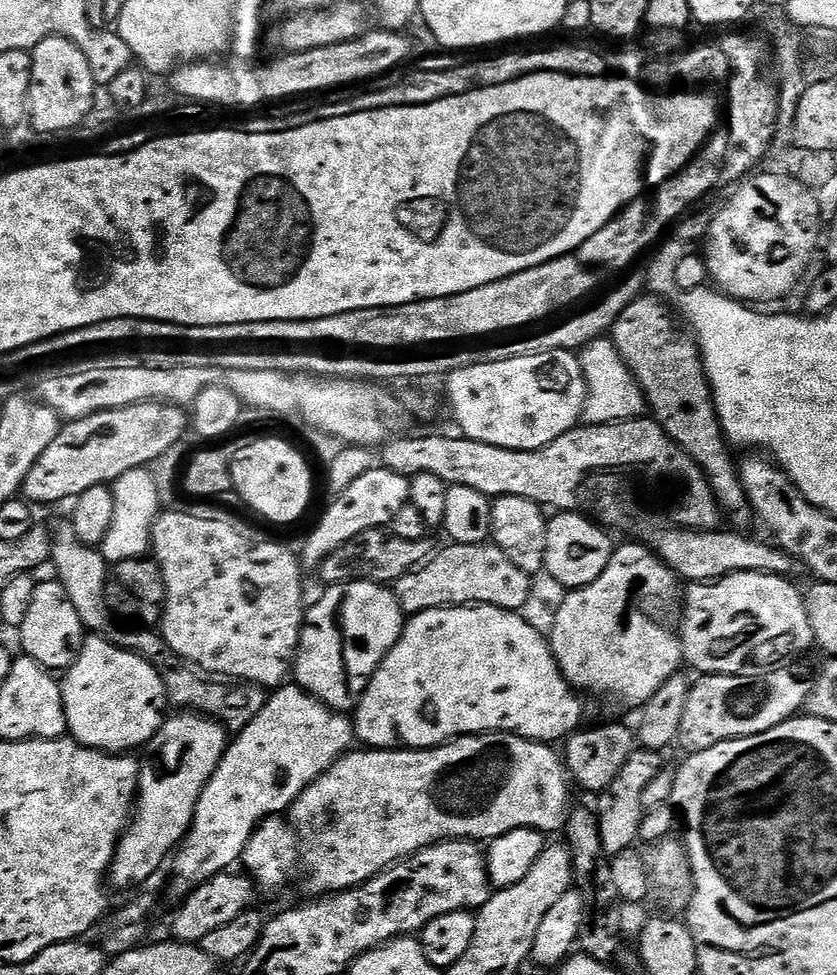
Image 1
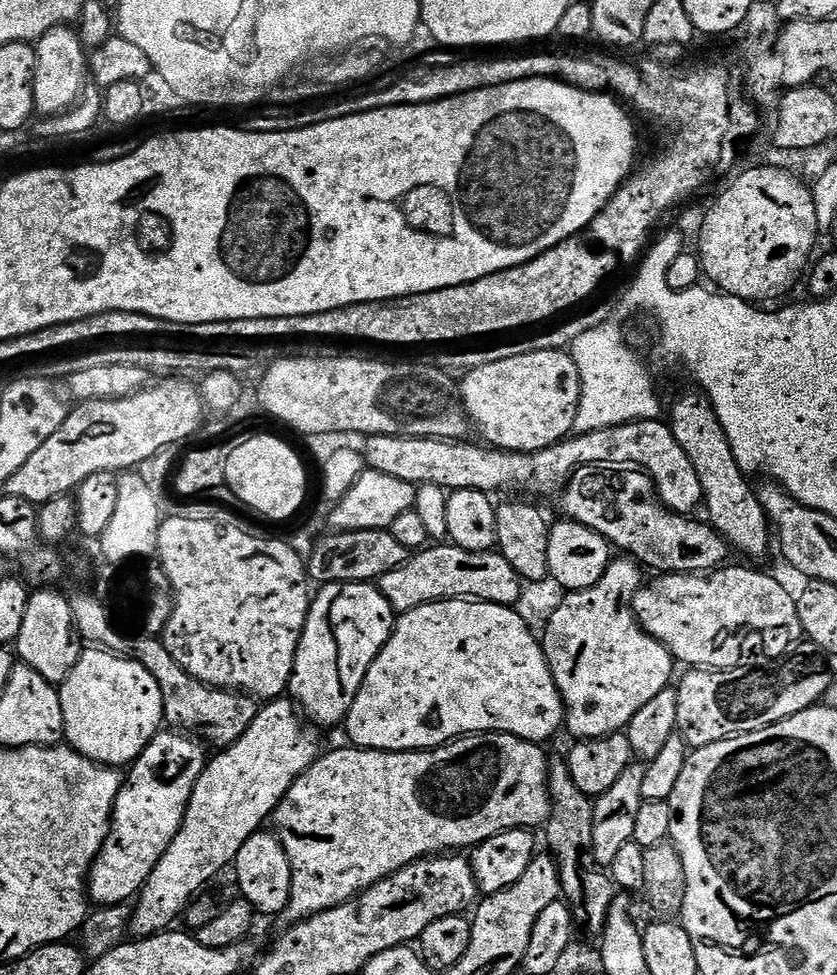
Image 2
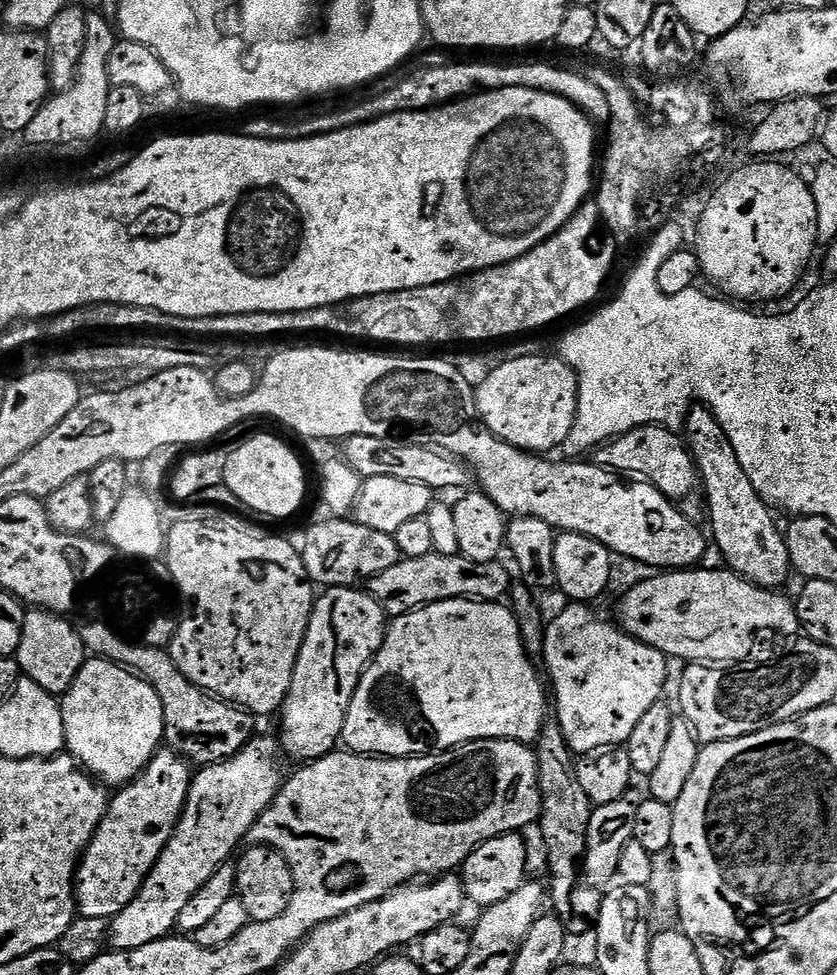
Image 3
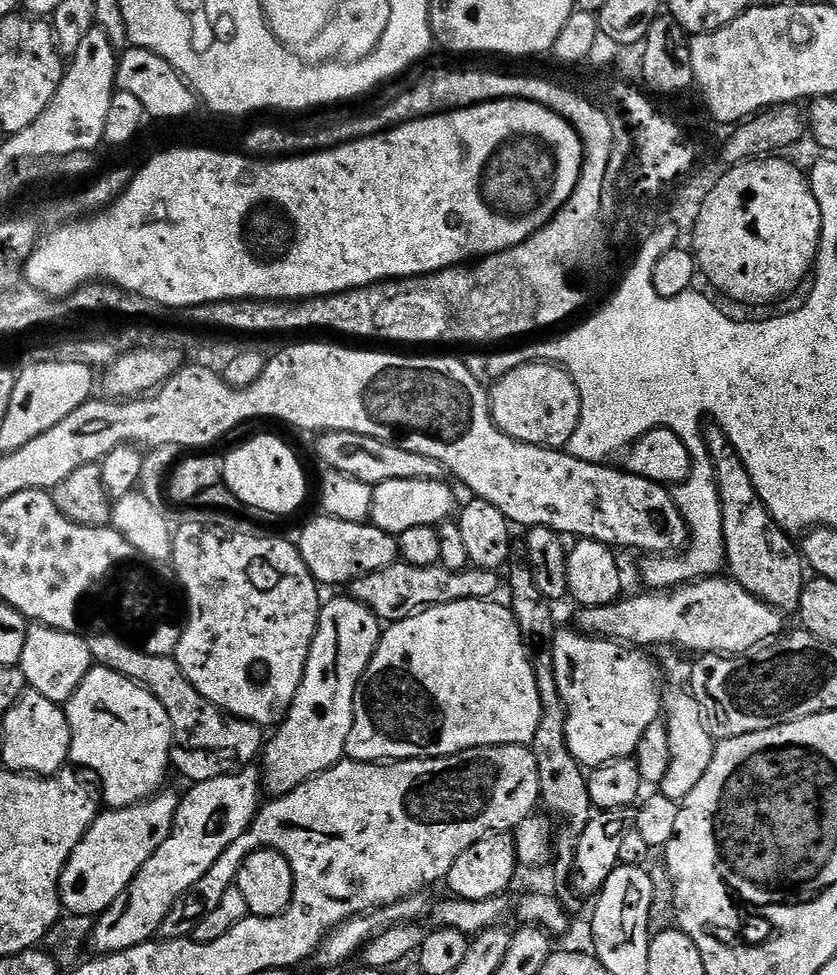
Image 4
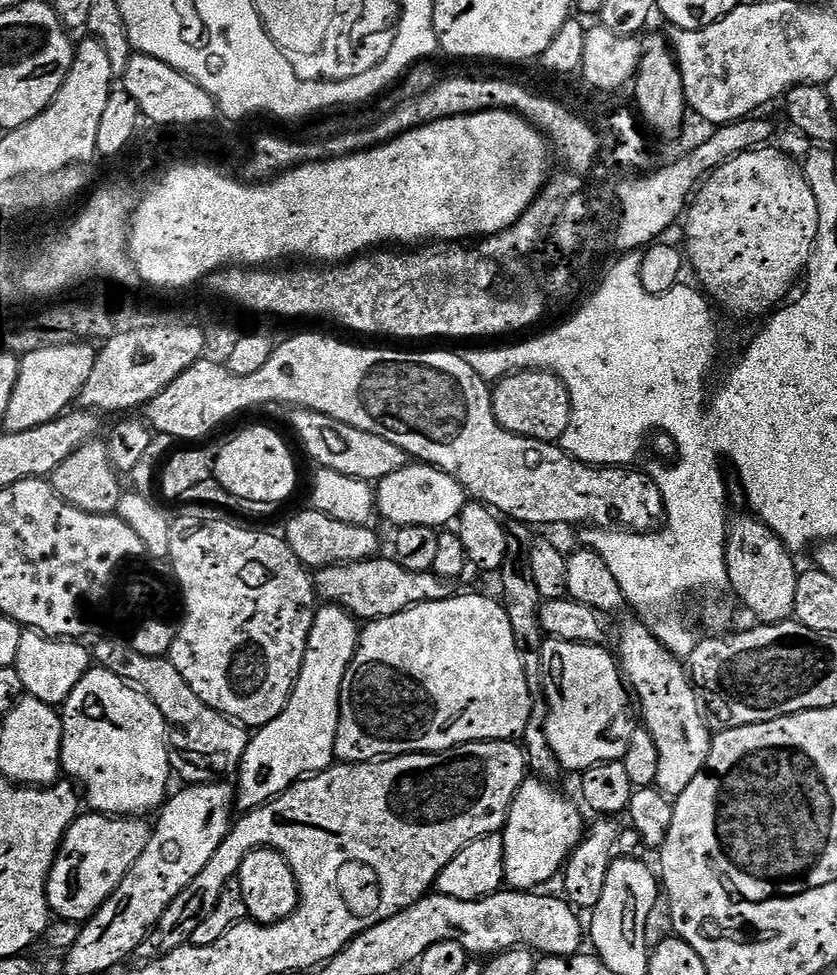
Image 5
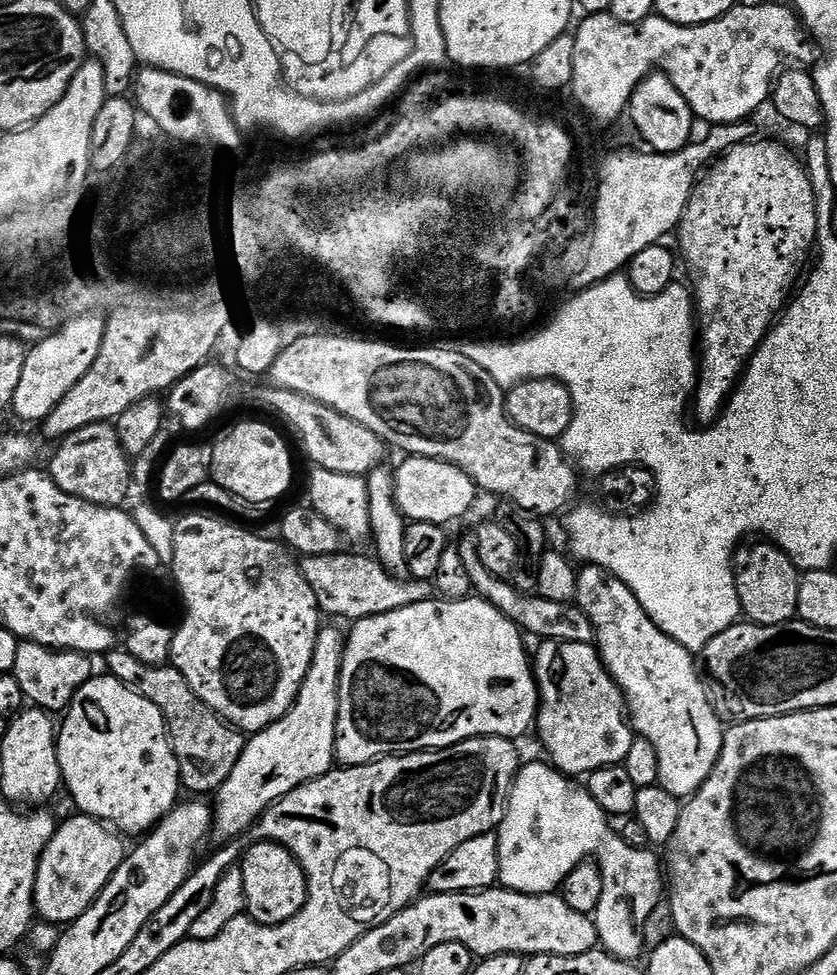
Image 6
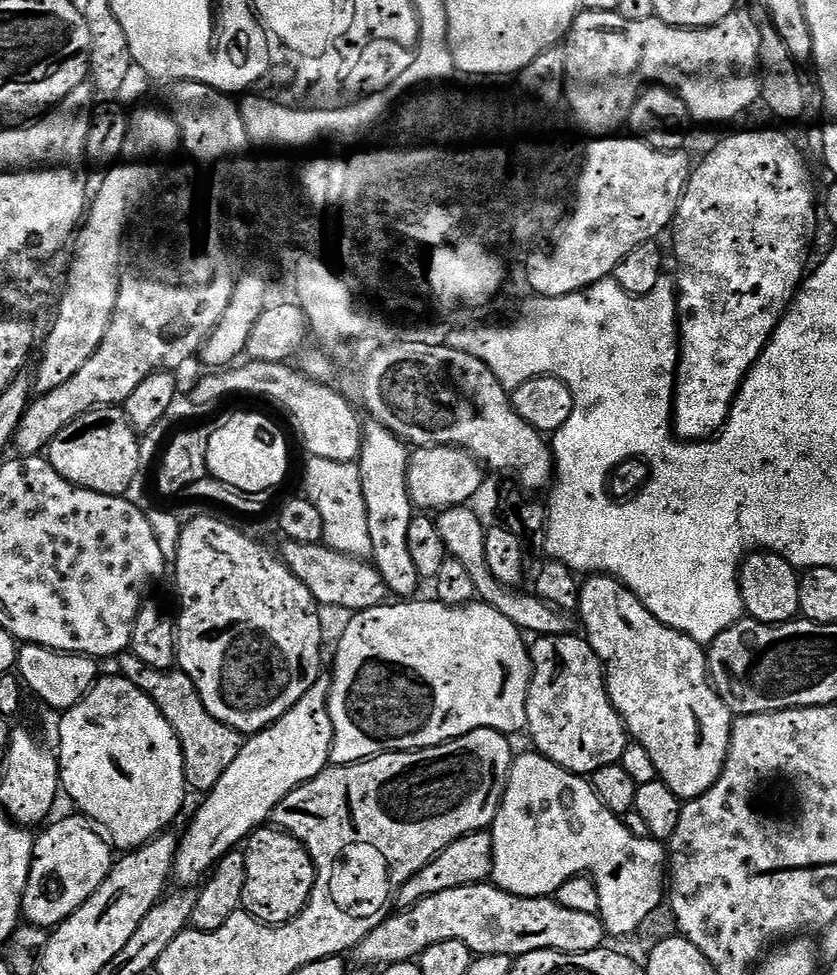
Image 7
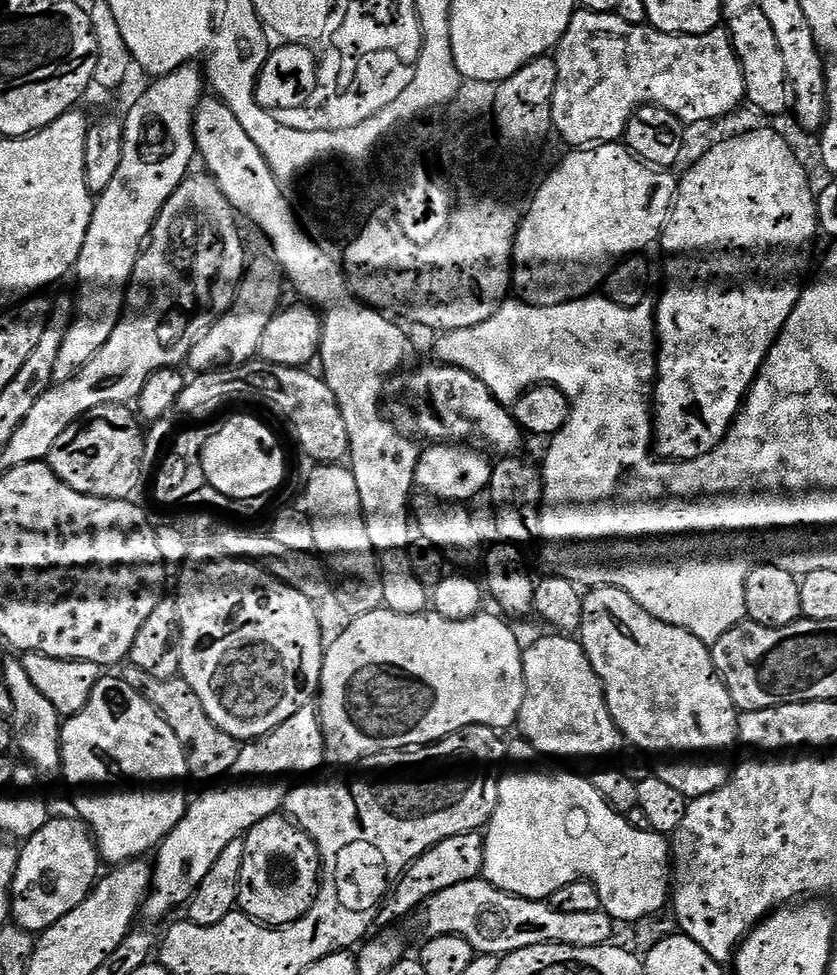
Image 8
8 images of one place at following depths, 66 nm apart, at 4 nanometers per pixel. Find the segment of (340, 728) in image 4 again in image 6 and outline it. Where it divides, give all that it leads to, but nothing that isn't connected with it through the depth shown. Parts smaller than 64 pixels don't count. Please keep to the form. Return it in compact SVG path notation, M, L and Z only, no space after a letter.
M321 627L314 646L314 658L310 662L310 670L306 674L304 684L300 687L298 698L292 703L292 708L278 722L255 733L245 743L244 753L238 758L234 770L215 793L216 804L214 803L214 819L210 831L212 840L228 842L233 838L240 838L236 836L242 835L248 827L249 831L271 804L275 804L277 800L281 800L298 786L332 771L336 760L336 723L338 722L340 671L345 643L346 636L343 631L340 633L336 628Z

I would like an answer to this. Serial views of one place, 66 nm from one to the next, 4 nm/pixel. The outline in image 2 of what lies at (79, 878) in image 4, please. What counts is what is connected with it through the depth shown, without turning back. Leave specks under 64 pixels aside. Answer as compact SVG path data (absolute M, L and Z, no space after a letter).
M162 730L130 766L129 772L132 773L127 773L126 783L116 799L112 822L108 825L108 837L102 850L96 855L91 870L88 871L86 887L93 905L129 903L147 884L154 866L158 866L162 854L166 854L166 850L180 832L190 802L190 794L194 794L194 786L209 762L209 757L204 756L205 745L199 739L191 738L191 735L181 734L176 730Z

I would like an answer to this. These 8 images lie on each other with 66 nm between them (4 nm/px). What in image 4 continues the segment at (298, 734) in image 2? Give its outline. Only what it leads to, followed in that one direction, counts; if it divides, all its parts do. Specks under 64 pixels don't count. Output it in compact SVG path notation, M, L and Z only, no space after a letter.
M248 770L237 771L240 772L237 776L227 774L210 778L209 781L193 783L189 787L189 792L183 793L172 823L172 833L168 835L166 842L162 842L162 846L158 846L158 850L154 850L154 854L150 854L150 862L146 862L146 866L142 866L142 870L138 870L134 882L130 882L127 890L105 912L100 913L95 921L90 941L93 953L111 954L130 950L139 944L149 943L155 937L152 935L155 932L157 935L163 929L164 919L168 917L173 906L192 890L194 885L206 874L206 870L210 870L210 866L214 866L214 862L218 862L219 856L230 846L230 842L234 842L234 838L238 838L248 829L248 825L255 818L258 805L261 803L262 784L257 773L255 776L252 772L244 771Z

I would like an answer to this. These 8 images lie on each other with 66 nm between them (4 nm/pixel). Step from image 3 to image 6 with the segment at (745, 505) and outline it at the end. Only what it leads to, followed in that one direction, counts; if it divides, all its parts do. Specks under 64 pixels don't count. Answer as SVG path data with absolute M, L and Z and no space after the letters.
M748 542L737 548L734 571L740 610L751 623L760 624L765 628L790 624L797 619L798 586L802 572L775 544Z

